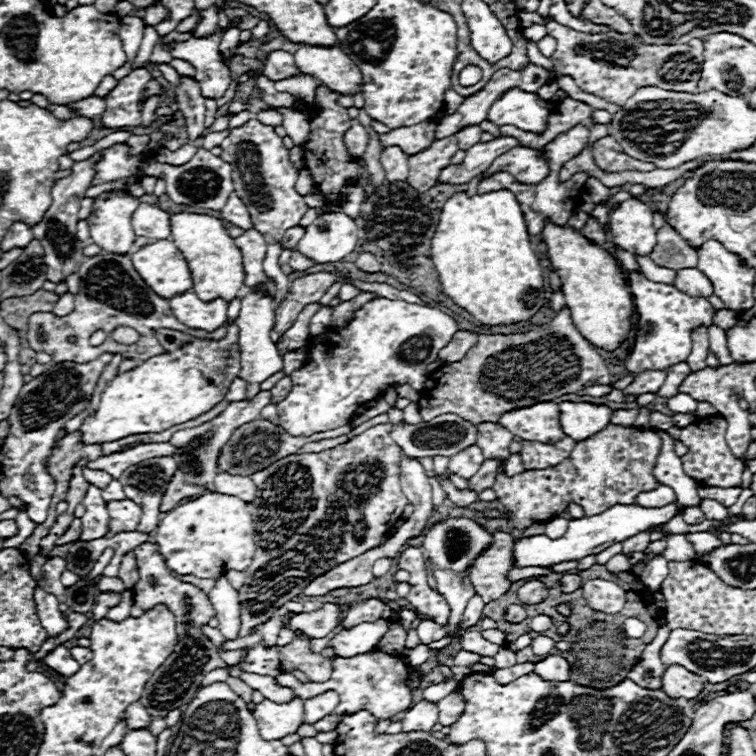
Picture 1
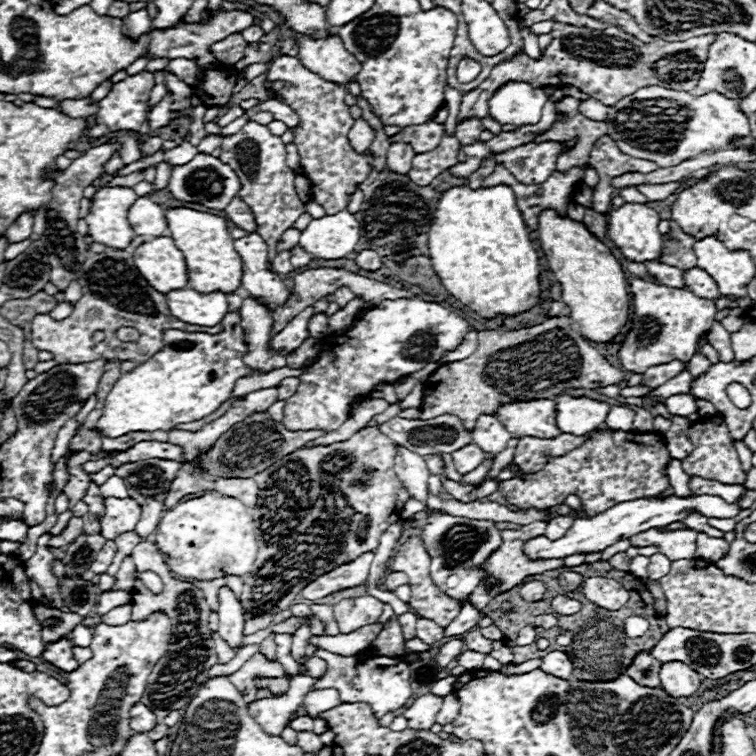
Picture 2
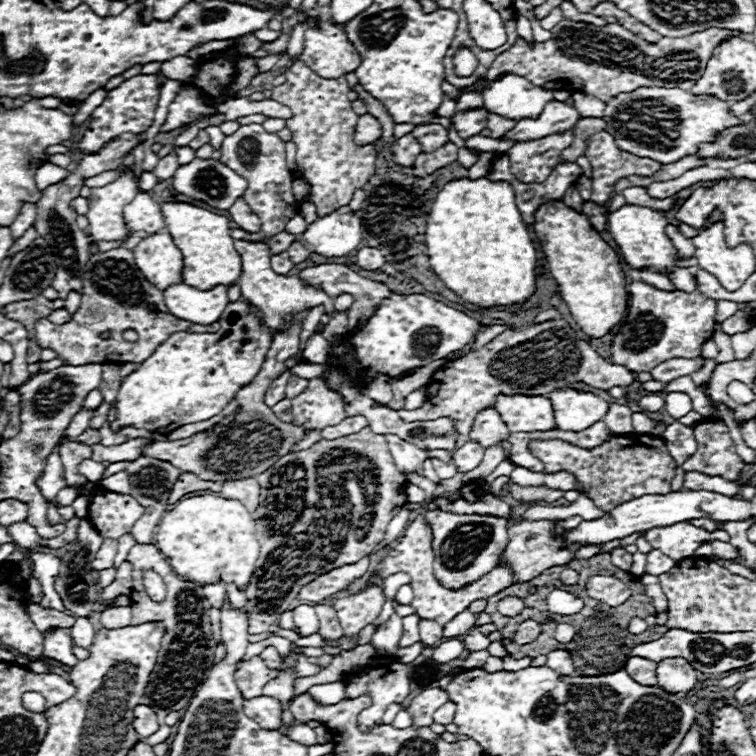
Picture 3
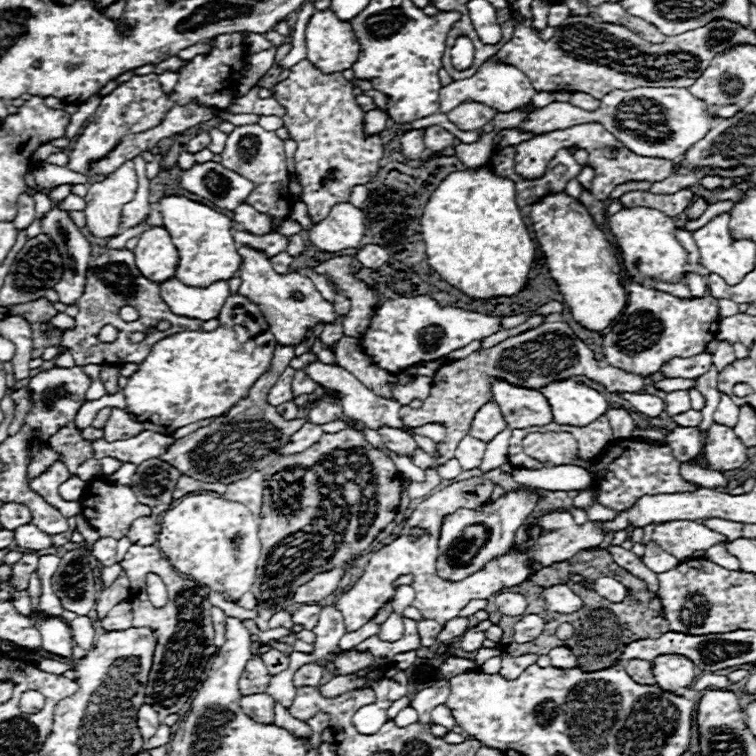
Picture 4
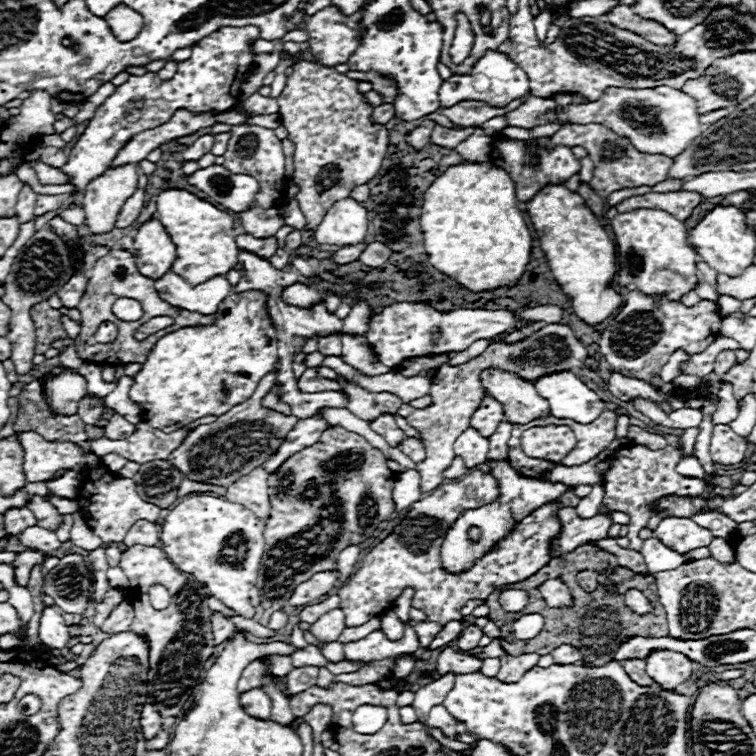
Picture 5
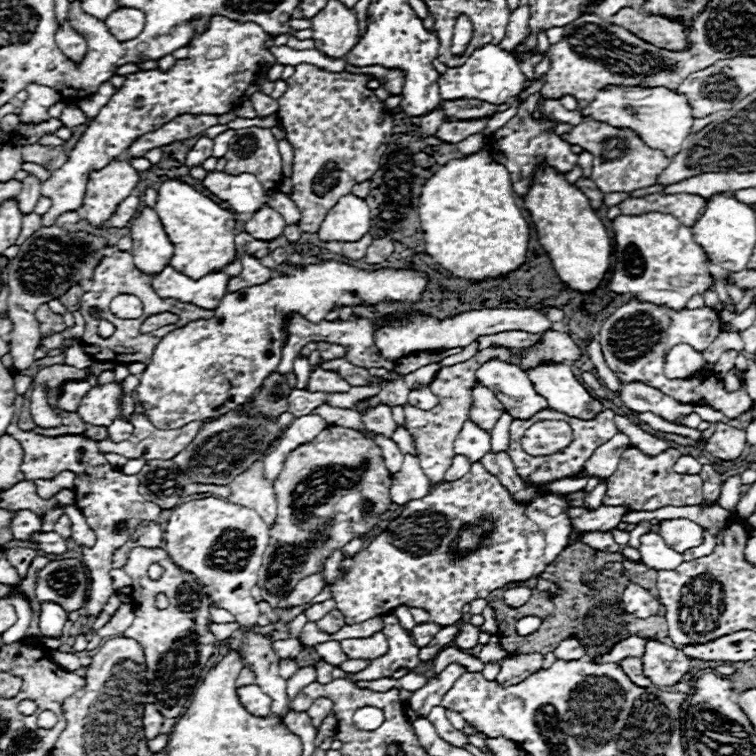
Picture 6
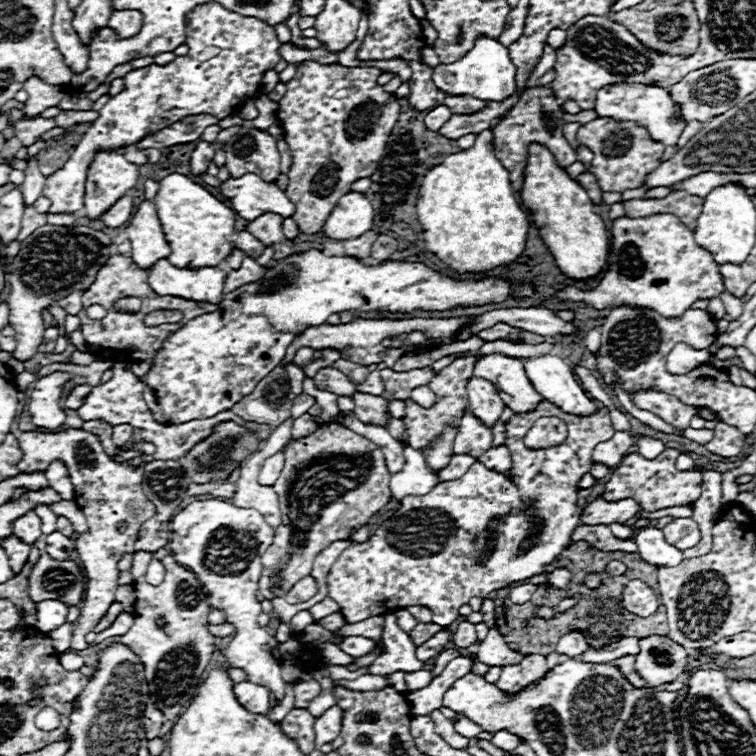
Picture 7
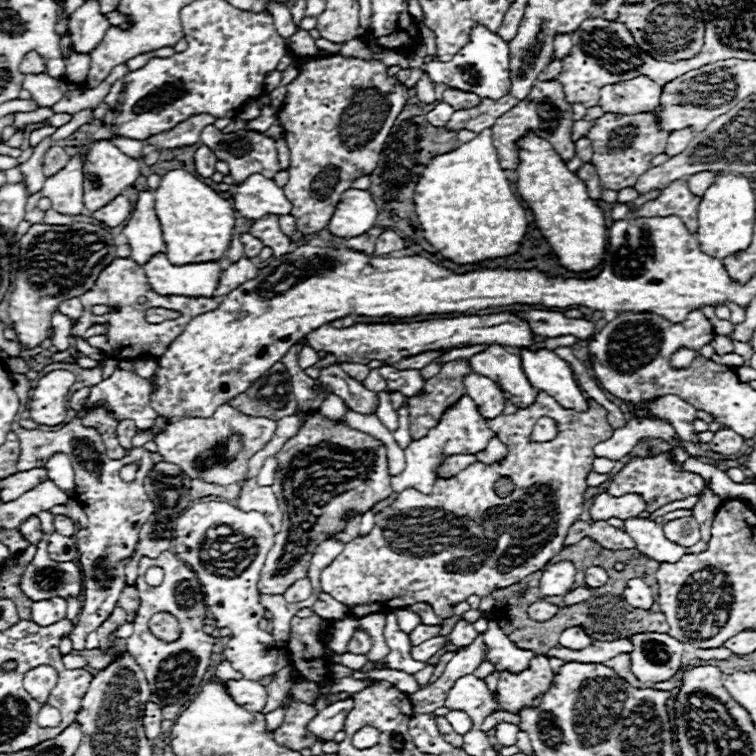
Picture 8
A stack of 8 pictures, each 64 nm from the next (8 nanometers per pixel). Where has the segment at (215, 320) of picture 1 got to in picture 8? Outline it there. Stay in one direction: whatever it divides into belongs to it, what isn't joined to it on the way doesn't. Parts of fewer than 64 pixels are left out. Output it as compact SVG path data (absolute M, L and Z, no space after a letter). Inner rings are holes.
M158 254L144 264L144 272L156 294L214 298L222 268L216 262L174 266L168 262L166 254Z

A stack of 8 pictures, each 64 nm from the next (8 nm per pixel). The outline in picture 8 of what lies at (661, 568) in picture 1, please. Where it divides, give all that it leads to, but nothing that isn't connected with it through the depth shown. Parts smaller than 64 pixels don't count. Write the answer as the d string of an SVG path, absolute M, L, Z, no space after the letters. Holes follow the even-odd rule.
M632 518L632 520L626 520L624 524L626 524L626 532L632 536L632 540L636 540L636 548L650 560L674 564L686 552L686 548L666 540L662 526L652 520Z

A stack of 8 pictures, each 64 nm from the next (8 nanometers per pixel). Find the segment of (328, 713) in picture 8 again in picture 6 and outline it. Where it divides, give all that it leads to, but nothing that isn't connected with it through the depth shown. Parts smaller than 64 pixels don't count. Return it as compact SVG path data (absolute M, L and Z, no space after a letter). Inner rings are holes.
M330 714L324 722L322 722L322 726L320 726L320 730L318 730L318 736L316 736L316 746L320 746L322 744L322 740L326 738L326 736L336 736L336 726L338 726L338 722L334 720L334 714Z

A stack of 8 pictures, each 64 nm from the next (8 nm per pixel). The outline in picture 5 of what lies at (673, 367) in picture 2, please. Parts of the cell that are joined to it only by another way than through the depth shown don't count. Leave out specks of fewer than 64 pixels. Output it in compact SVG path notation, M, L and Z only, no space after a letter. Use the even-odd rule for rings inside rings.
M716 338L702 354L694 354L688 362L682 362L680 368L682 368L682 374L688 374L688 376L706 376L712 372L712 364L714 364L714 358L718 356L720 350L738 350L738 342L736 340L726 340L726 338Z

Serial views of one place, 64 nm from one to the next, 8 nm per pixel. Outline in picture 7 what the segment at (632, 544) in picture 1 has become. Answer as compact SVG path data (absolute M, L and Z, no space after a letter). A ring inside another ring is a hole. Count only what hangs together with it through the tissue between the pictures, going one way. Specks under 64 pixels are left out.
M674 518L662 528L662 532L666 542L678 546L680 550L688 550L700 542L700 528L692 518Z

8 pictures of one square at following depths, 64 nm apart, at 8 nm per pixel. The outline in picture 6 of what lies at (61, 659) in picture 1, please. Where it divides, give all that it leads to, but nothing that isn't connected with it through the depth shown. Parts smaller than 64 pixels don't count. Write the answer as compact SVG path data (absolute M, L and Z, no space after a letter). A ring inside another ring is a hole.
M44 602L40 608L40 634L44 638L60 638L66 620L68 620L68 614L64 612L62 606Z

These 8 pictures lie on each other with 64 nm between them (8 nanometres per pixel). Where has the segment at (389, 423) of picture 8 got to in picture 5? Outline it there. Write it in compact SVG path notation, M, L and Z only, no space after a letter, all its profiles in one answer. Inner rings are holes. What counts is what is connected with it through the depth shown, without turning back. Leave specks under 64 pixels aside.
M406 438L400 446L398 446L410 460L414 460L416 464L424 460L426 452L424 452L424 446L420 444L420 440L414 440L414 438Z

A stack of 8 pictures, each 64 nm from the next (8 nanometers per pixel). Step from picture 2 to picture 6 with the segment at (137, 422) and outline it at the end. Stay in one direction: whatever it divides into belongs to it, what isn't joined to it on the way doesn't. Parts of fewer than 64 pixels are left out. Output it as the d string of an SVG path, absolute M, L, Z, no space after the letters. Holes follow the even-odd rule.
M320 262L320 264L308 264L304 268L296 268L294 276L284 276L282 270L278 270L278 276L270 280L268 284L242 288L238 292L230 292L224 296L222 304L218 304L214 318L210 320L196 320L190 322L170 334L166 334L158 346L154 348L154 354L150 356L146 370L140 374L140 384L136 386L138 400L144 406L144 414L148 420L162 430L180 428L194 420L204 418L218 418L226 414L228 410L234 410L236 406L244 404L264 382L266 376L270 376L278 362L280 362L280 350L282 350L282 334L284 334L284 320L286 312L298 312L314 322L322 320L330 308L336 306L350 306L350 304L378 304L384 300L394 302L414 302L420 298L424 286L428 280L416 272L416 270L376 270L376 272L364 272L358 268L352 268L344 262Z

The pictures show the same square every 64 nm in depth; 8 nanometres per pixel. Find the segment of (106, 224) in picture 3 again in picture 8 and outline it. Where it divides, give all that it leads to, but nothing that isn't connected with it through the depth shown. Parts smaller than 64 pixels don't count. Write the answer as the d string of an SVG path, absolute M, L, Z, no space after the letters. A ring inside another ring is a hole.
M108 140L94 142L90 146L90 152L86 154L86 160L84 160L84 206L86 206L86 210L90 214L94 214L96 210L104 208L110 200L120 196L122 190L132 186L138 176L140 176L140 162L138 160L132 160L130 156L122 154Z

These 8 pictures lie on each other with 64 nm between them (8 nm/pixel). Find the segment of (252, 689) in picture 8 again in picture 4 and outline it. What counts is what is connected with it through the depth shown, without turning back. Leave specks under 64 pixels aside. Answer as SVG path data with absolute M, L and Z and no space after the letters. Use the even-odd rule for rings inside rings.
M254 694L254 696L242 696L240 700L242 710L260 724L274 724L274 698L268 694Z

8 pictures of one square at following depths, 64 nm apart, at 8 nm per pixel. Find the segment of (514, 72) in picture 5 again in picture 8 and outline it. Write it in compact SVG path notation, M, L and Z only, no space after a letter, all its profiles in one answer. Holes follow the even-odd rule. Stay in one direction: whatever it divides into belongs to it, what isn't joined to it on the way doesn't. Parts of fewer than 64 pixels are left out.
M476 24L476 28L472 28L470 42L450 62L430 62L429 64L424 64L423 59L414 53L409 53L407 60L411 68L423 67L424 71L430 74L430 78L434 82L444 84L448 88L458 88L458 90L464 90L464 92L474 92L480 98L498 100L498 98L502 98L502 96L506 96L510 92L508 44L498 34L492 34L490 30L482 28L480 24Z

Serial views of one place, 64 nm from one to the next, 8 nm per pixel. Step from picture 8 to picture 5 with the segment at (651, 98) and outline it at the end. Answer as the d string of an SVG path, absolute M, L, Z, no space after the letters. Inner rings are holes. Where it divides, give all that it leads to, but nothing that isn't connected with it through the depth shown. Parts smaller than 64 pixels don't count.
M656 86L656 88L608 88L600 100L586 106L556 106L554 124L588 124L598 122L616 132L622 138L628 138L638 152L646 154L664 154L676 158L682 154L692 140L702 134L698 104L692 96L678 88Z

